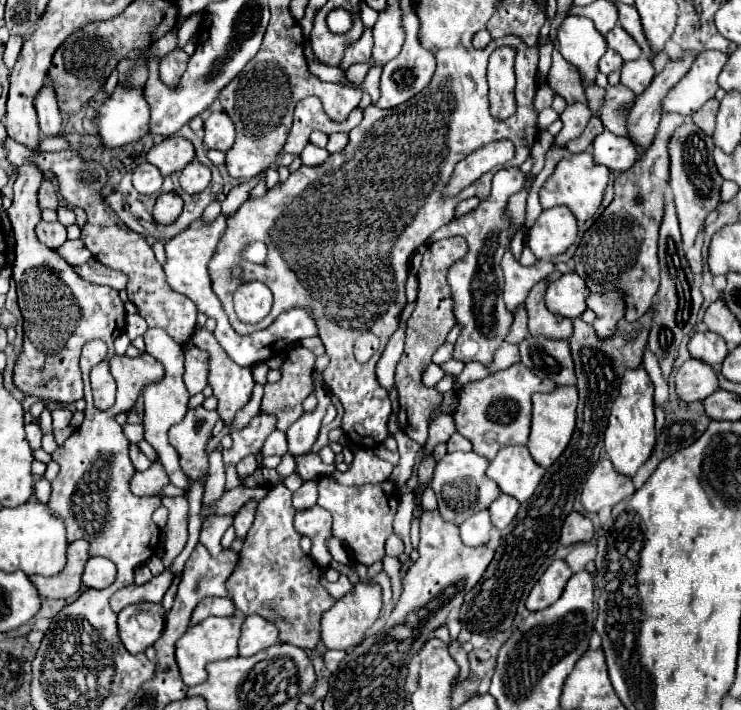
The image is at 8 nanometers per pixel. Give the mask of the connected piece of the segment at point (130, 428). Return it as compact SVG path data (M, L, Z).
M124 424L124 434L130 443L136 444L144 439L144 427L142 424Z

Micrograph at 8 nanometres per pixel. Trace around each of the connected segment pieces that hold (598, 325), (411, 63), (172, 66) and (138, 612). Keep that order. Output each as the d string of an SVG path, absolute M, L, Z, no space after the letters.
M608 292L608 294L590 294L586 300L588 308L596 312L594 330L600 340L610 338L616 332L618 320L624 316L624 302L620 302L620 294Z
M410 10L410 12L404 12L402 14L402 26L404 26L404 34L406 34L406 40L404 40L404 46L402 46L402 52L392 60L388 62L384 68L382 68L382 80L380 80L380 100L378 100L378 108L396 108L404 102L408 102L412 96L416 96L418 92L422 92L434 70L436 70L436 60L434 60L434 54L428 54L420 42L418 42L418 18L416 18L416 12Z
M180 48L168 52L160 60L160 78L162 78L162 82L168 84L168 86L174 86L180 80L180 76L184 74L186 64L188 64L188 58L190 56L186 52L182 52Z
M140 602L140 606L126 606L118 614L118 636L130 654L140 654L150 648L164 630L166 610L162 604Z

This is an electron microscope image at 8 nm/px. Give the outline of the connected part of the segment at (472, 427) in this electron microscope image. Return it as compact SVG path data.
M522 362L512 364L506 370L490 374L484 380L468 382L458 390L458 408L454 410L454 422L462 436L466 436L474 452L494 460L496 452L512 446L526 444L530 434L530 412L532 412L532 392L552 392L556 384L550 378L538 378Z

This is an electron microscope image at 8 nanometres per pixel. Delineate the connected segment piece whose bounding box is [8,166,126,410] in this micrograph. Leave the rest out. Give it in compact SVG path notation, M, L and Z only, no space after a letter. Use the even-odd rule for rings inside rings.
M20 166L18 178L14 184L14 200L12 200L12 206L8 208L8 218L12 222L14 236L16 236L16 246L14 246L16 262L12 266L12 278L16 282L18 304L20 304L20 312L24 318L22 352L20 352L13 370L14 386L24 394L44 398L44 401L52 402L56 401L56 398L60 398L60 402L64 404L76 402L78 398L82 398L82 376L80 376L80 368L78 368L80 350L88 340L100 338L108 344L109 355L91 371L90 380L95 406L100 410L106 410L115 403L116 382L110 373L108 359L114 354L114 336L124 326L124 314L126 314L124 302L118 298L118 292L114 288L98 286L98 284L90 284L90 282L82 280L76 274L76 270L72 266L68 266L68 262L64 262L64 258L60 258L60 254L56 254L56 250L40 244L34 228L36 228L36 222L40 222L40 208L36 204L36 194L38 194L42 180L44 180L44 176L36 166ZM74 306L80 308L80 318L76 320L76 324L74 324Z

